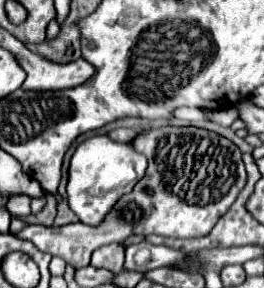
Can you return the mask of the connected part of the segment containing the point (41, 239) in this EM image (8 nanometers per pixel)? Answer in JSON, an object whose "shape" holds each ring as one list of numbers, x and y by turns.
{"shape":[[142,130,130,142,134,146,134,150,138,150,140,154,144,154,148,158,148,170,138,180,138,184,132,188,132,192,124,194,114,204,110,214,106,214,106,218,98,226,86,226,84,222,72,222,72,224,64,224,64,226,30,224,18,234,18,238,34,242,34,246,38,250,42,250,42,252,48,252,52,256,64,258,66,264,70,264,74,268,84,268,84,266,90,264,92,250,96,250,96,248,100,248,104,244,122,242,124,238,128,238,132,234,144,234,144,236,146,234,158,234,158,236,168,236,168,238,198,238,198,236,206,236,214,228,218,218,234,204,234,200,238,198,242,188,246,186,248,174,246,174,244,162,240,160,238,164,234,164,236,166,236,170,234,170,236,180,220,200,210,202,206,206,194,206,194,204,182,202,180,198,174,198,174,194,166,194,166,186,162,186,162,174,158,174,158,164,154,162,154,146,158,146,158,138,162,138,162,134,150,134,150,130]]}

